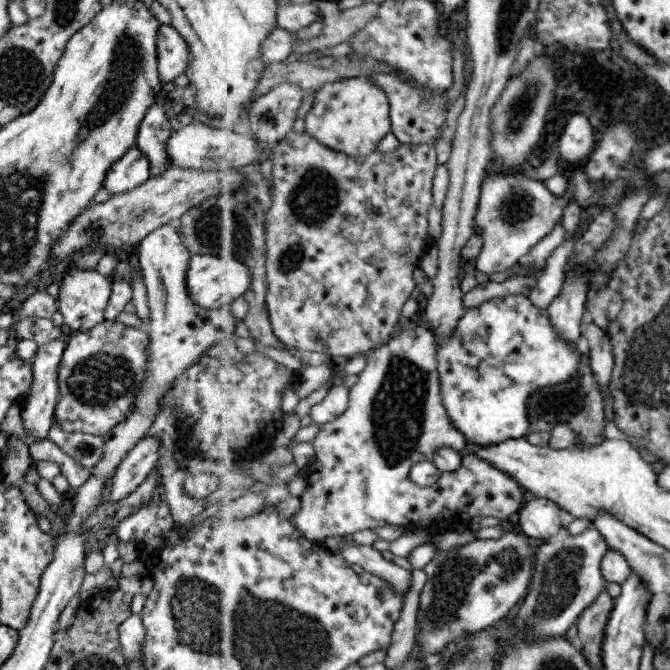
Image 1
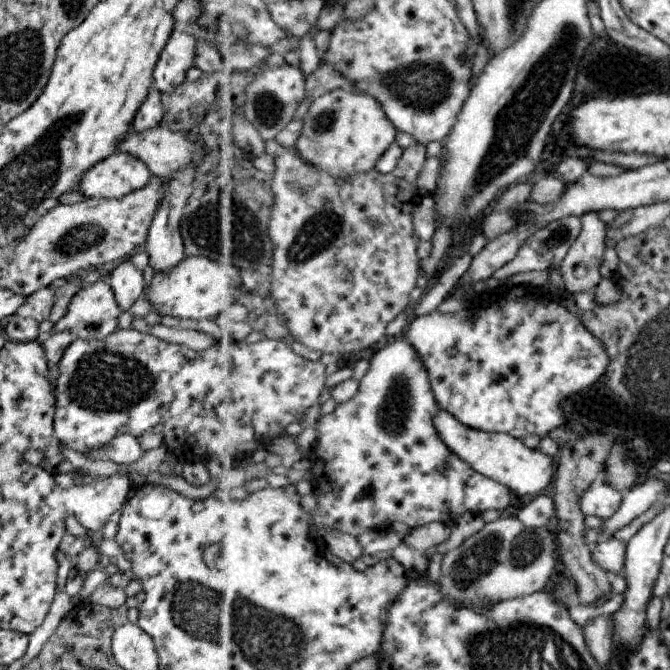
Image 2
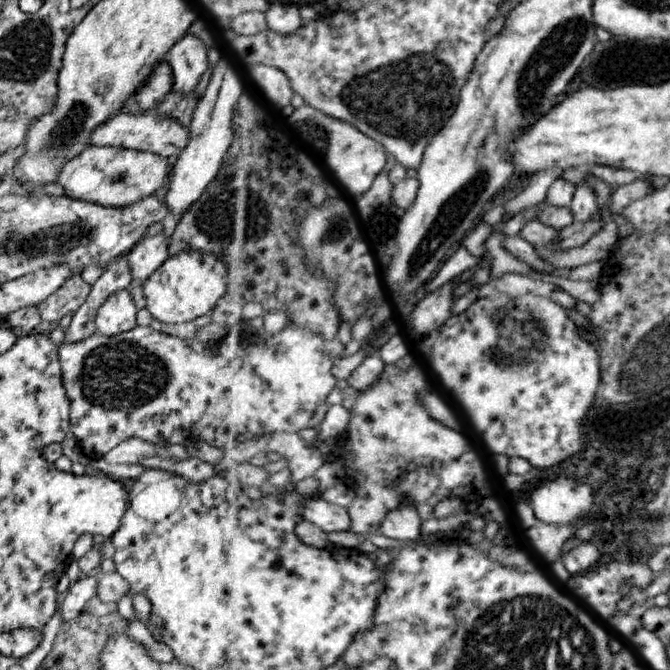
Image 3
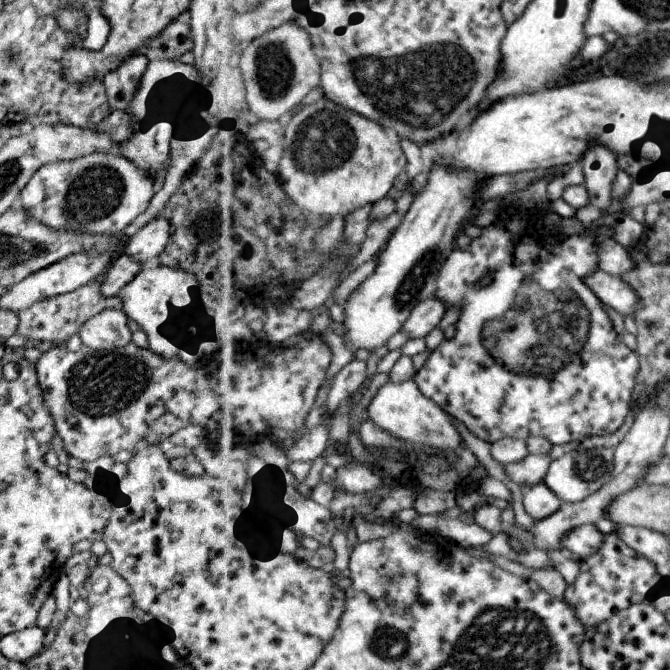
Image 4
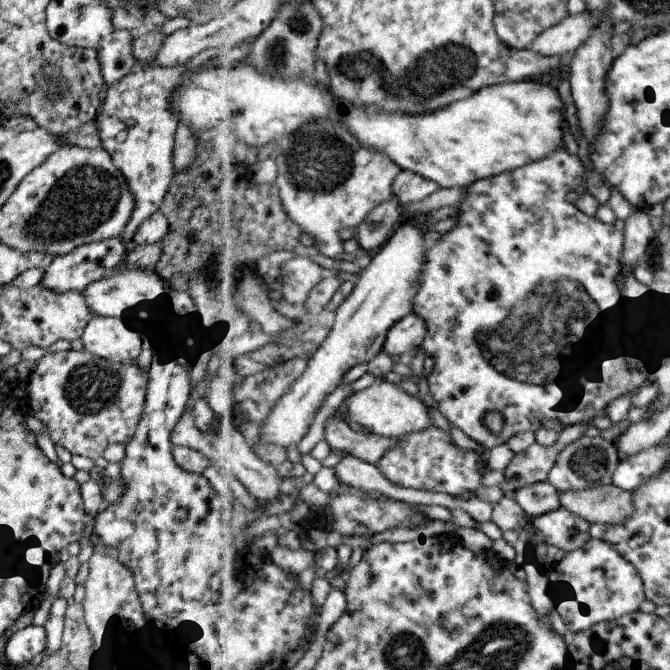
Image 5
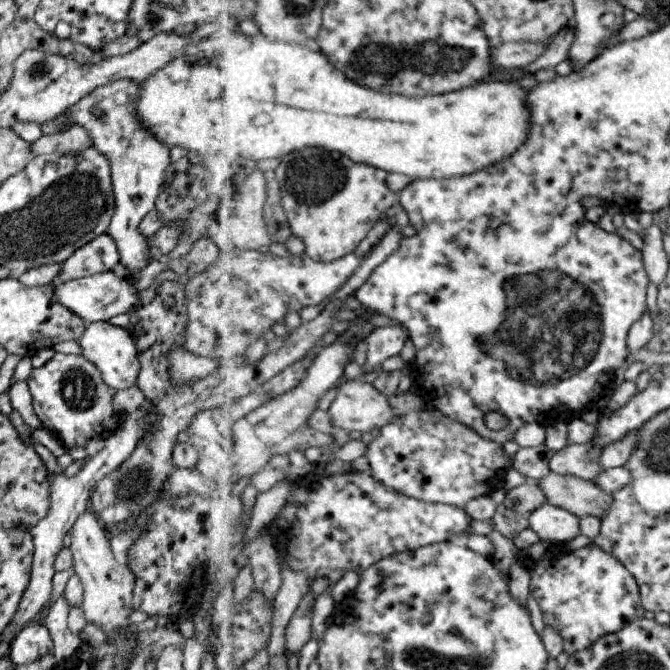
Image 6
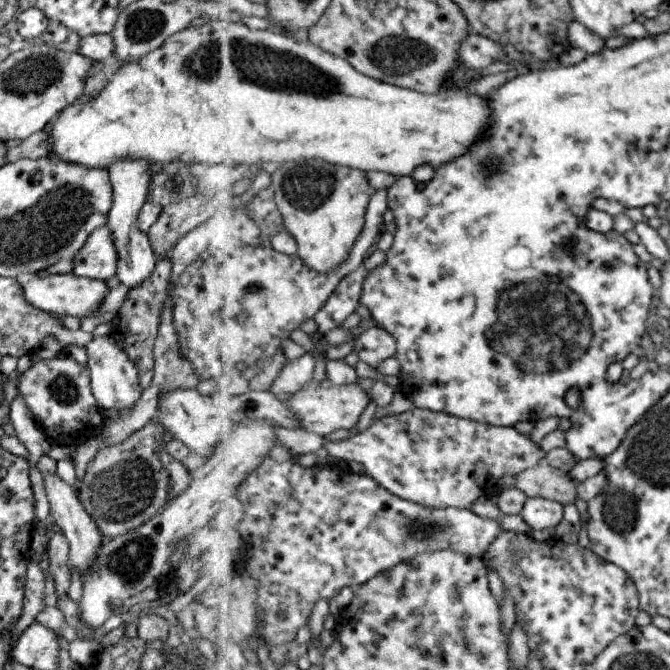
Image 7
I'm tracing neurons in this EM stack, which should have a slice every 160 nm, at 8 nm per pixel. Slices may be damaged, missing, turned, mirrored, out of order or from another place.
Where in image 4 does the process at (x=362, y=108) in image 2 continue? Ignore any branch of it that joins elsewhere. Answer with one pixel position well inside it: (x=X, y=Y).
(x=333, y=161)

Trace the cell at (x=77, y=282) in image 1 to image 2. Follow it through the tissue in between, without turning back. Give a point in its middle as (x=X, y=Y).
(x=92, y=314)

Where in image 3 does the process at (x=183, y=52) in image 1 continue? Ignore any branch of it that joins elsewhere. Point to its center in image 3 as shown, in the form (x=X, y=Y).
(x=188, y=58)

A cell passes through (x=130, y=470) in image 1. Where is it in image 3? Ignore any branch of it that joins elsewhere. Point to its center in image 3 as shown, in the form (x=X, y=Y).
(x=10, y=522)

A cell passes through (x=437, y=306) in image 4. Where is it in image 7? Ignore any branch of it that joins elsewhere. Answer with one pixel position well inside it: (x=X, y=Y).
(x=374, y=346)

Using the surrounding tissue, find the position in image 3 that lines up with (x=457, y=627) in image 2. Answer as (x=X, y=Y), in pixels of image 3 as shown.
(x=473, y=616)

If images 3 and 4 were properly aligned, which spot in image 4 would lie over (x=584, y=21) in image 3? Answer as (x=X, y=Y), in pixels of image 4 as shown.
(x=588, y=18)

